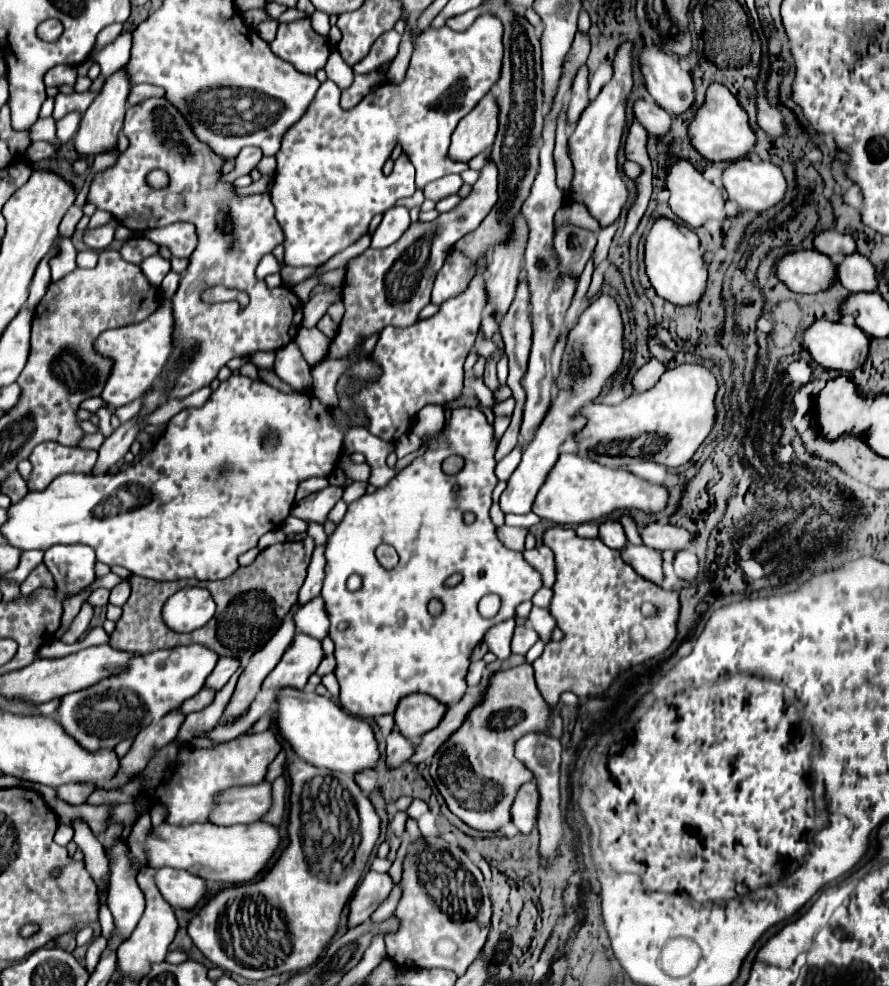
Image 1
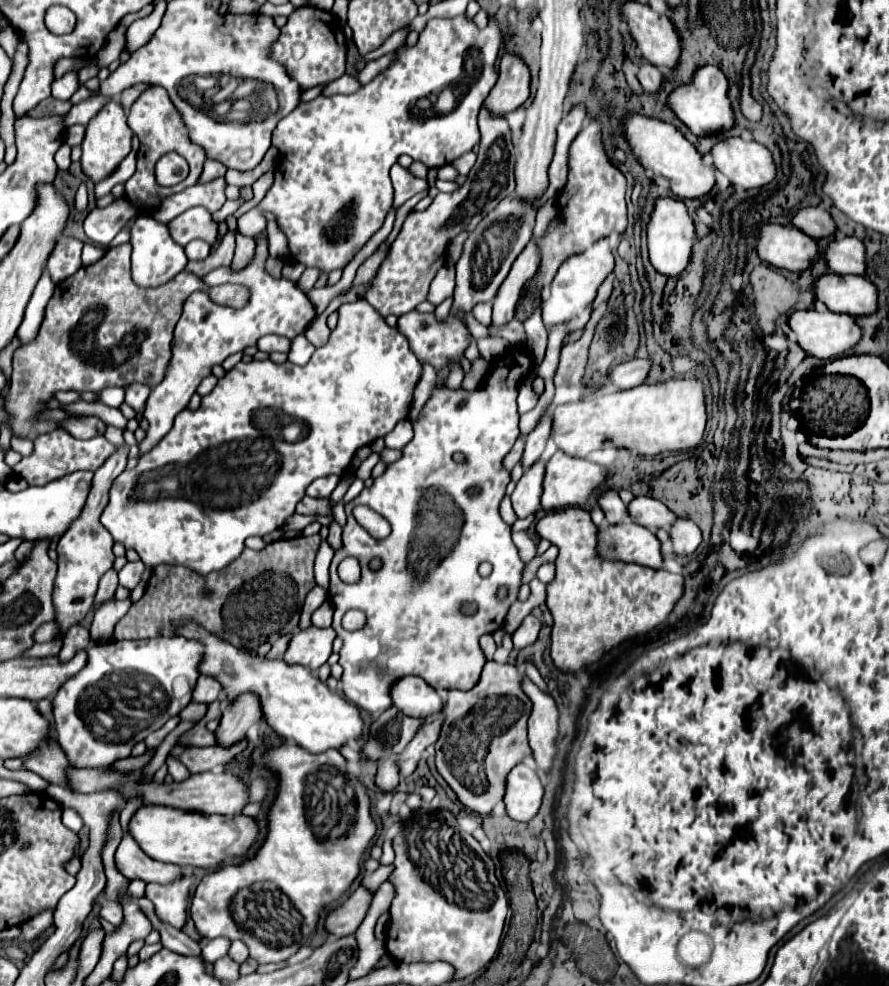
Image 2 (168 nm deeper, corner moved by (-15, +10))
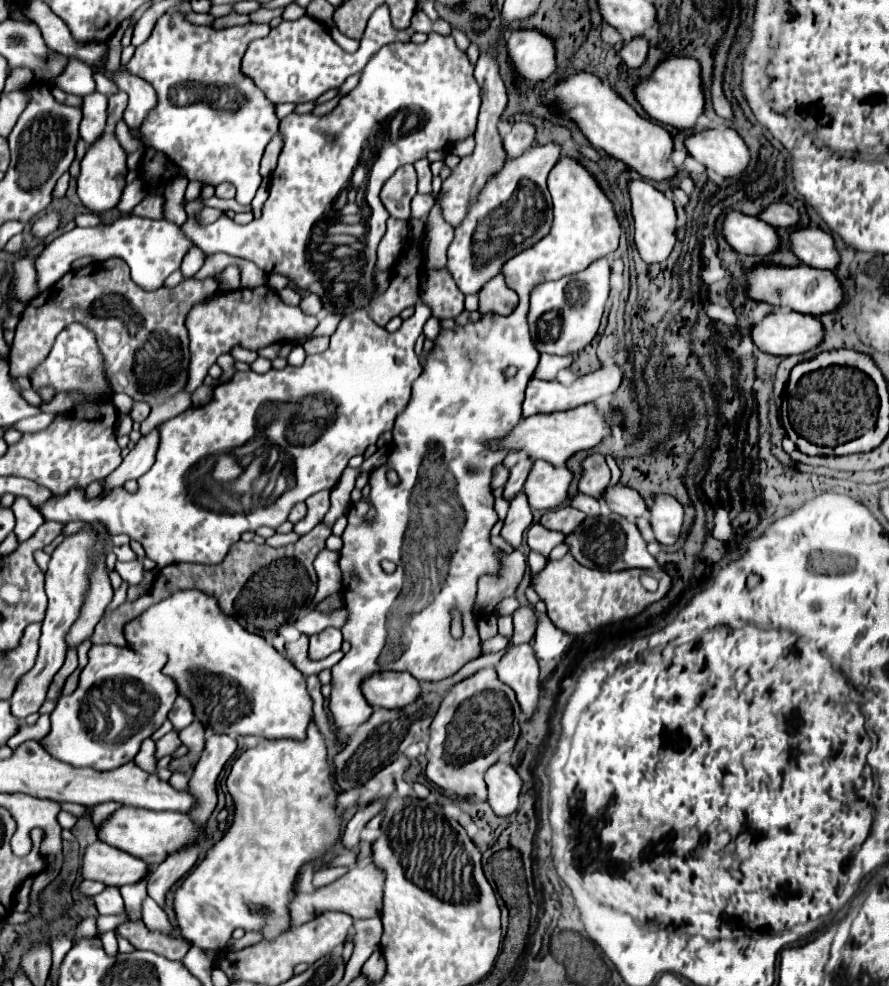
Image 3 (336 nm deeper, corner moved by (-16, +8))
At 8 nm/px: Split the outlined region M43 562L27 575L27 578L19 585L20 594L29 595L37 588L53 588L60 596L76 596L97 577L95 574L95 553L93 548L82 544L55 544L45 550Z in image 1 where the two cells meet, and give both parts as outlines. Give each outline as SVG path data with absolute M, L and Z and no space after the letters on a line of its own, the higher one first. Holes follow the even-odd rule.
M55 544L48 548L48 550L45 550L43 557L44 564L46 564L48 571L51 572L53 576L55 590L60 596L76 596L76 594L79 594L80 591L87 588L97 577L97 574L95 574L95 562L97 561L95 553L93 548L86 545Z
M40 562L38 566L27 575L27 578L19 585L20 594L29 595L37 588L55 589L54 579L51 572L48 571L46 564Z

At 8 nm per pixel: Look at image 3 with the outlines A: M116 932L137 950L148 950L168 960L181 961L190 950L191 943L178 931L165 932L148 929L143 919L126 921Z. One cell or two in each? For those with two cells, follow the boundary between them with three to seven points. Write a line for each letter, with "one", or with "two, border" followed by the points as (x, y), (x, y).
A: one

